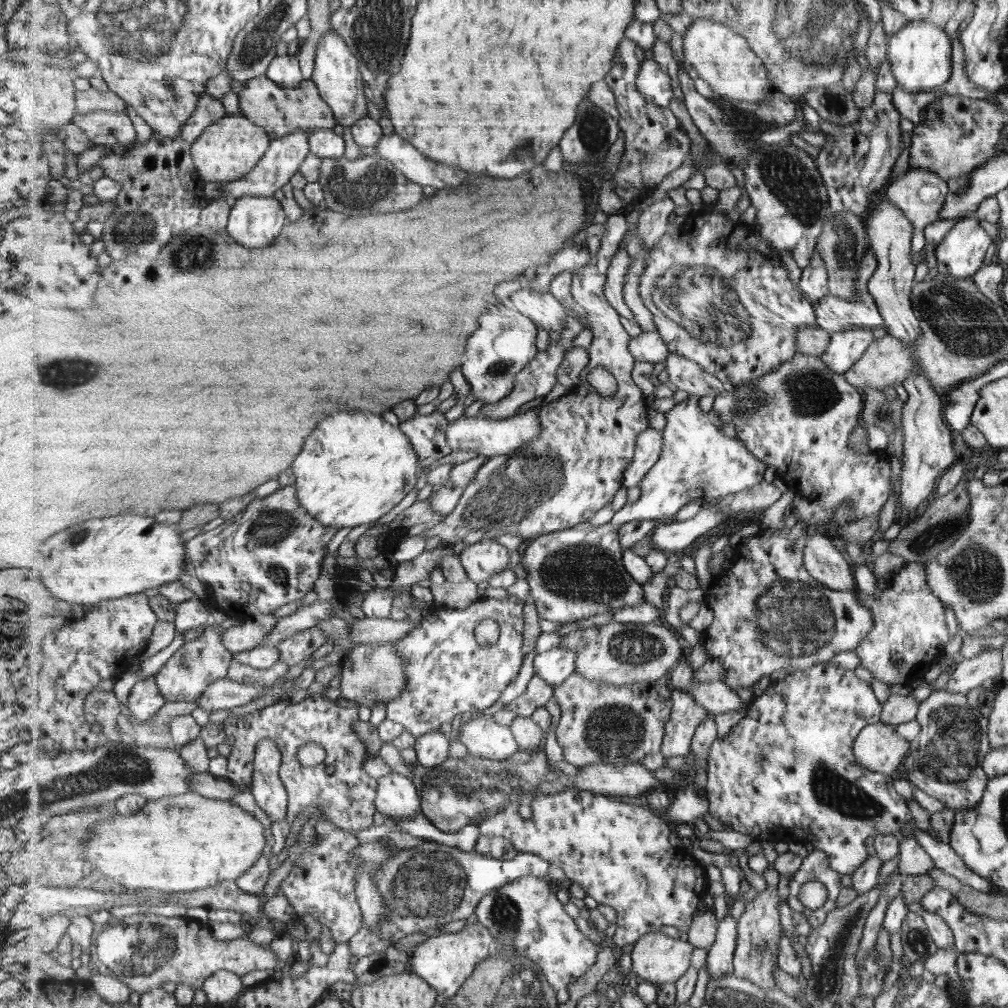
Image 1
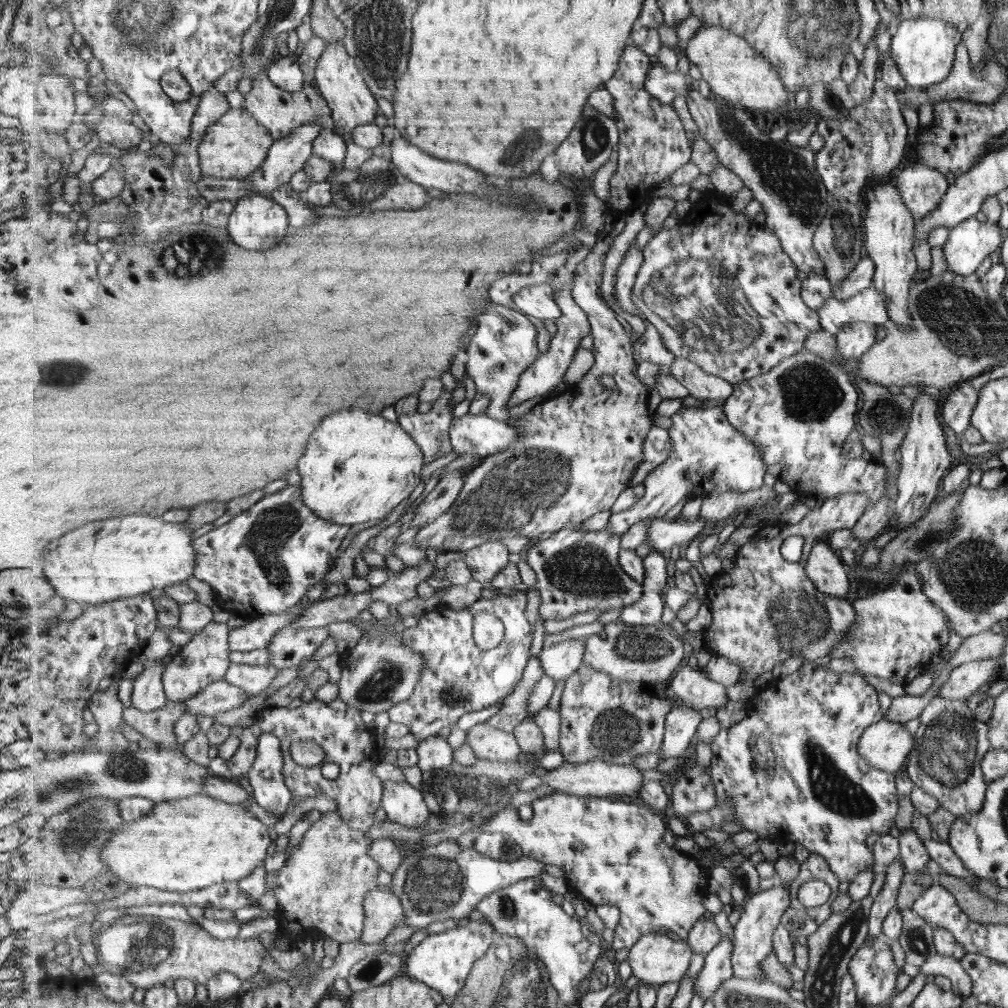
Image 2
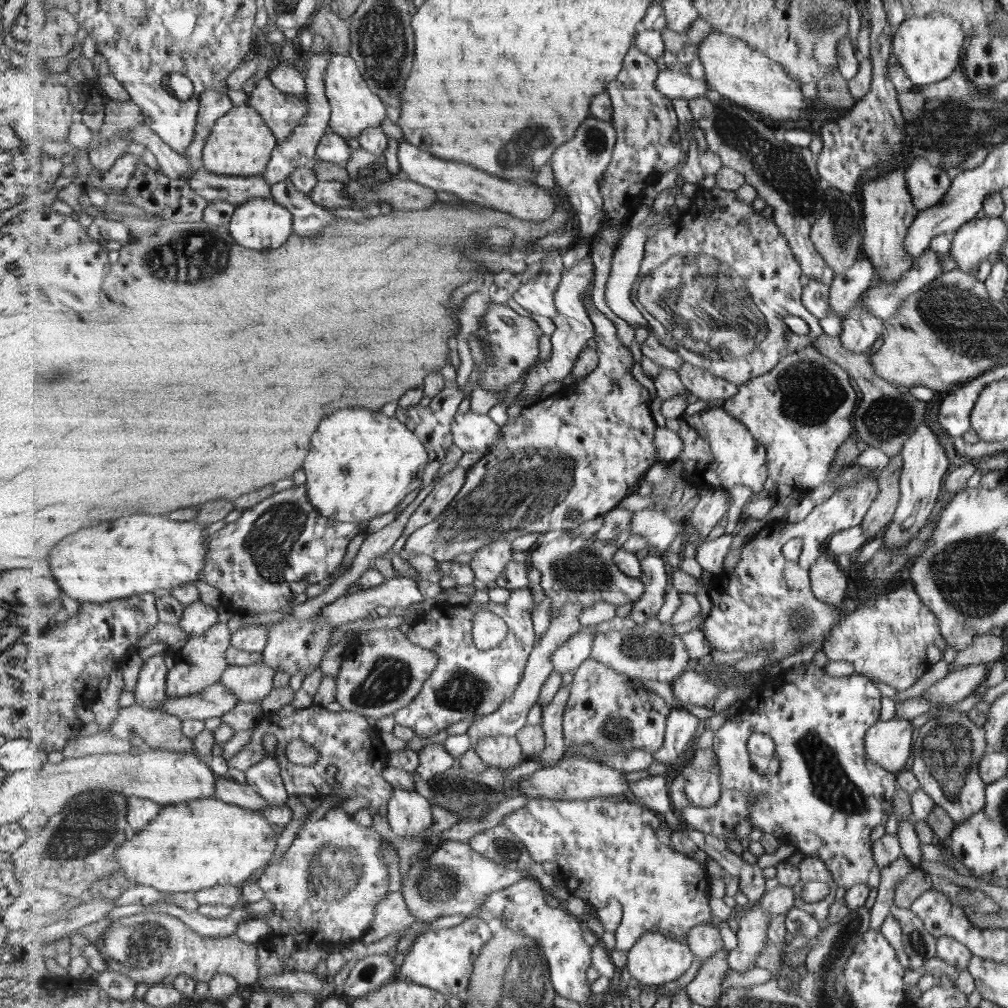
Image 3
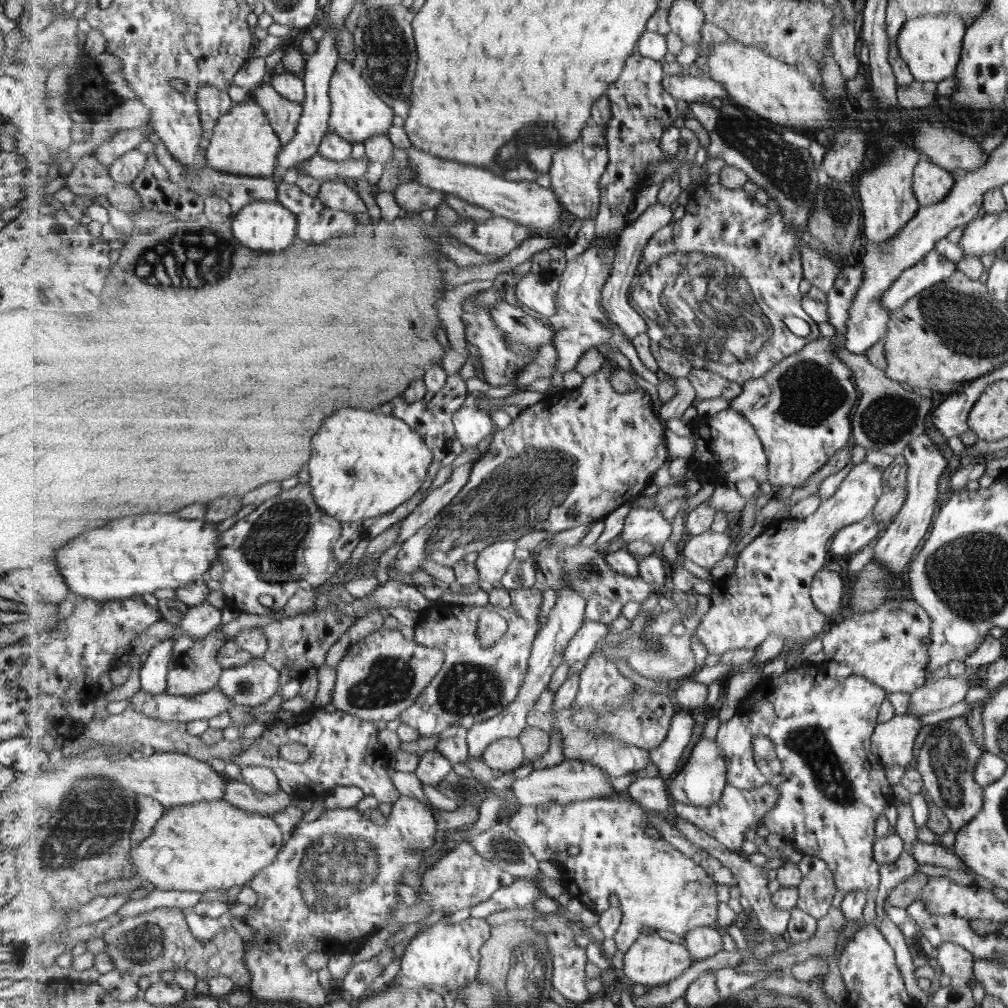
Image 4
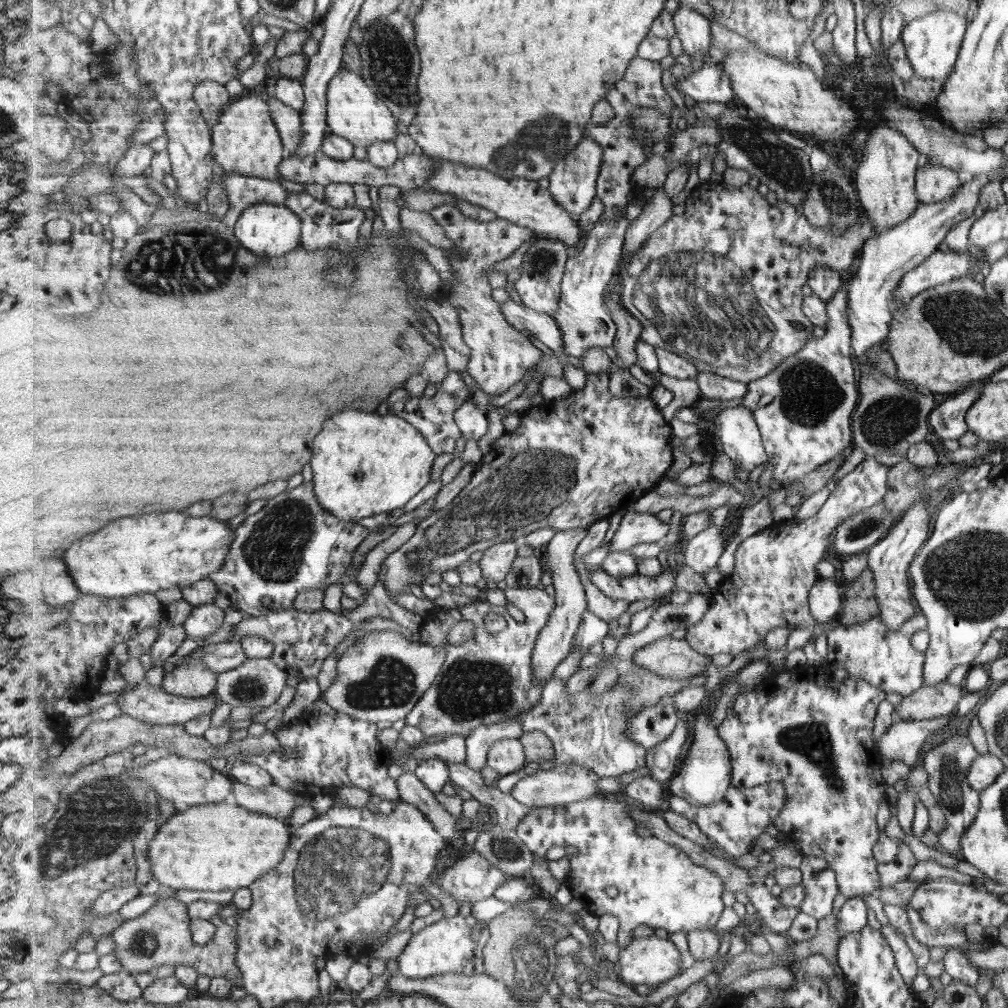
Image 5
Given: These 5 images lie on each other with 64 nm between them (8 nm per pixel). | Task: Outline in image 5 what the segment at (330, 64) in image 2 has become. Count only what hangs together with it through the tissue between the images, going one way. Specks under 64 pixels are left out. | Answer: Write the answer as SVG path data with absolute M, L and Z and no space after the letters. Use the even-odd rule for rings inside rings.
M343 66L329 83L329 133L342 136L355 146L368 150L379 142L393 142L397 138L397 118L392 109L377 96L364 77Z

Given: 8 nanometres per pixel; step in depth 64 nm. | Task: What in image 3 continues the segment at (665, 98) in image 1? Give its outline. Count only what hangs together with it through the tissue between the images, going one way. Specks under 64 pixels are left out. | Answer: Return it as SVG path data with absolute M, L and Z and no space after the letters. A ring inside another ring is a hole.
M677 69L674 70L661 70L655 85L661 93L675 98L684 98L687 101L693 98L705 98L707 92L712 89L709 82L703 79L695 79L689 73L682 74Z

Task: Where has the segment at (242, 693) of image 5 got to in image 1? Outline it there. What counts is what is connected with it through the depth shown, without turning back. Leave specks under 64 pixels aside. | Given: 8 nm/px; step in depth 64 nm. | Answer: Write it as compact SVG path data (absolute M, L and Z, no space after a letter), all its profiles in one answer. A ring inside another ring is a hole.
M233 660L227 678L235 682L241 682L240 684L264 687L279 682L279 679L287 674L289 667L287 664L279 662L268 670L257 670Z

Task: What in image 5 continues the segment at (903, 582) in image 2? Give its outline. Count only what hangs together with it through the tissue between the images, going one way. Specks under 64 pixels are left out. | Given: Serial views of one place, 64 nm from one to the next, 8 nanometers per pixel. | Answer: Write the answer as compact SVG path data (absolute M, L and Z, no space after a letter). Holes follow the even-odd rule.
M918 608L915 614L904 624L901 624L897 631L889 631L880 622L879 614L873 616L869 623L850 625L847 628L845 625L839 625L828 634L827 666L847 671L845 679L868 681L868 684L874 688L884 689L889 694L897 694L901 697L908 696L923 686L921 668L924 662L924 654L915 651L910 644L911 637L920 629L926 629L926 619Z

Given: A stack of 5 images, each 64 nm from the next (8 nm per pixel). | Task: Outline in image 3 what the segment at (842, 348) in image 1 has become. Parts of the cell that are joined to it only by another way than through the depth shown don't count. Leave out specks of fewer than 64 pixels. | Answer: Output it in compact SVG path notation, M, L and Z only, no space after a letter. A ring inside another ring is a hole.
M855 305L843 321L844 330L840 334L842 345L853 353L869 353L871 346L884 334L883 320L873 315L873 311Z

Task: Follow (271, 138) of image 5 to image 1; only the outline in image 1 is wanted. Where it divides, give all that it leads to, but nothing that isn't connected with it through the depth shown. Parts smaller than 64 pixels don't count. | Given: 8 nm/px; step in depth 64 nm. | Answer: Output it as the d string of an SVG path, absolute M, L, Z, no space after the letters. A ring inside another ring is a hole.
M237 113L226 115L208 126L192 146L192 156L203 182L229 184L249 175L264 159L271 144L272 139L265 128Z

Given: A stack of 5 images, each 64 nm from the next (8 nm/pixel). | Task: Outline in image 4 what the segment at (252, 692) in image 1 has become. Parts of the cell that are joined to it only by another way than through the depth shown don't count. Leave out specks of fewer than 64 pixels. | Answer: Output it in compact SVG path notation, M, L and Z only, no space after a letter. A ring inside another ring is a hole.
M218 685L210 692L194 696L175 696L168 693L150 694L139 690L128 700L137 713L157 720L193 722L219 716L229 711L232 704Z

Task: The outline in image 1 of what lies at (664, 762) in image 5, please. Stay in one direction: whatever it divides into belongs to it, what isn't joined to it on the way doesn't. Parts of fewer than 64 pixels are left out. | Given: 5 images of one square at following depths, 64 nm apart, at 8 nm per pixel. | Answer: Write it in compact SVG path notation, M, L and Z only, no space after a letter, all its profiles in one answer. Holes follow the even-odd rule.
M676 689L672 691L672 716L666 726L664 743L662 744L661 750L666 758L677 756L686 757L687 754L692 751L692 742L697 728L699 728L699 725L701 725L707 717L712 716L707 709L699 704L685 704L685 694L687 693Z

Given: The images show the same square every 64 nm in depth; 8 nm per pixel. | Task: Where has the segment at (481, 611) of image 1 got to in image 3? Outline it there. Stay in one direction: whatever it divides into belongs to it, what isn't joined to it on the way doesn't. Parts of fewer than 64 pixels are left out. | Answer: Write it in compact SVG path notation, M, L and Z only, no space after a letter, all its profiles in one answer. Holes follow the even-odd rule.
M529 588L512 591L509 600L503 604L492 604L491 610L501 615L508 625L508 636L501 642L500 646L491 650L480 650L475 643L471 633L471 620L467 606L451 605L443 603L433 607L426 615L425 620L418 620L407 632L408 638L416 646L425 648L439 654L440 660L436 670L427 680L421 693L413 700L409 707L395 712L396 723L412 728L418 737L430 737L439 734L449 724L477 715L491 715L513 697L524 680L524 673L528 667L528 661L532 655L537 639L535 628L533 628L533 608L535 598Z

